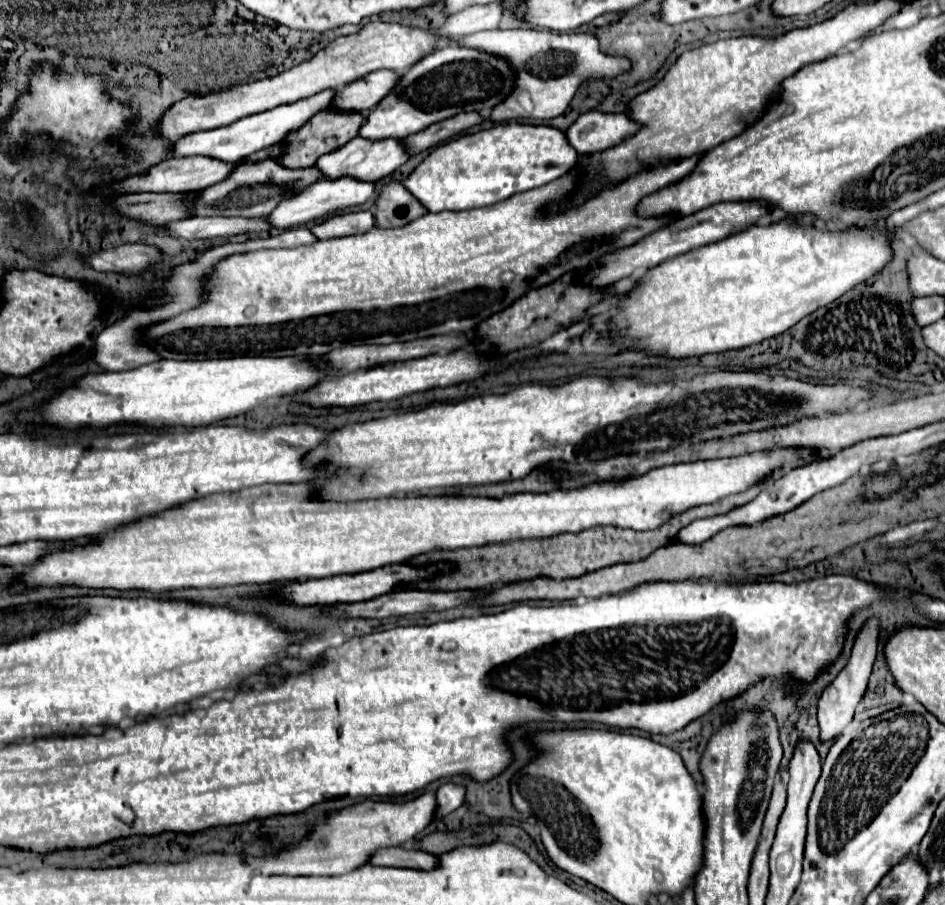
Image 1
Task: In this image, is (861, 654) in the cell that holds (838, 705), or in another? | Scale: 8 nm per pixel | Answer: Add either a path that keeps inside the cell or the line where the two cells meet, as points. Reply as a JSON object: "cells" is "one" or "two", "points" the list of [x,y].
{"cells":"one","points":[[844,706]]}

